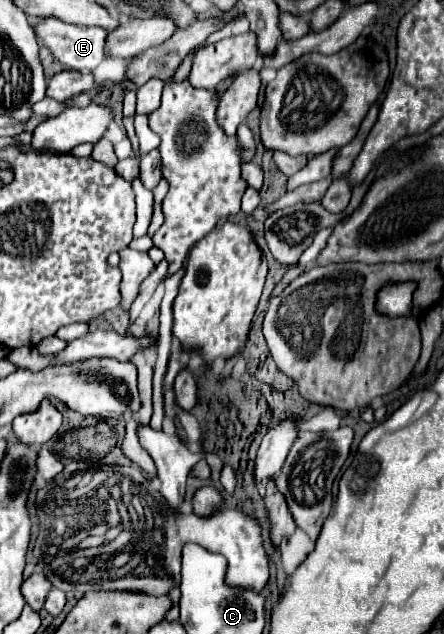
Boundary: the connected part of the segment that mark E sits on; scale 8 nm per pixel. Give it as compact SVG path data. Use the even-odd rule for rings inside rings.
M44 17L40 23L34 25L34 33L36 39L40 39L40 43L68 69L80 71L80 73L90 73L94 71L106 57L108 57L108 49L106 49L106 37L108 31L102 27L84 27L84 25L70 25L64 23L56 17Z

